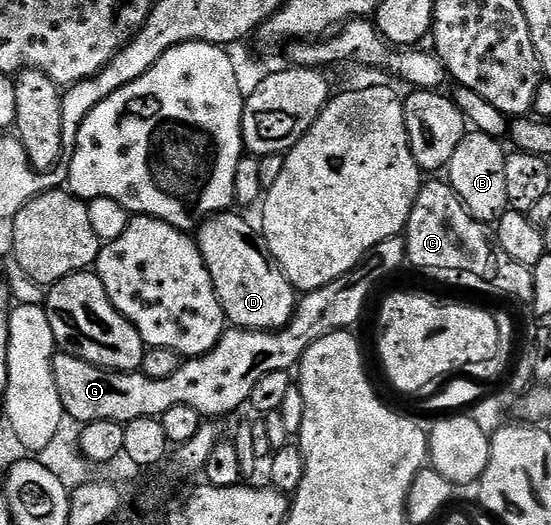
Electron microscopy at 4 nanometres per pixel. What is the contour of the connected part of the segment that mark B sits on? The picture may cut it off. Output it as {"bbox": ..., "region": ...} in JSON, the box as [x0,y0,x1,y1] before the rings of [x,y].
{"bbox":[446,129,509,224],"region":[[[475,129],[469,130],[463,141],[454,149],[446,168],[447,182],[464,203],[464,208],[481,223],[495,224],[509,210],[506,197],[506,151],[503,151],[501,140],[490,137]]]}

